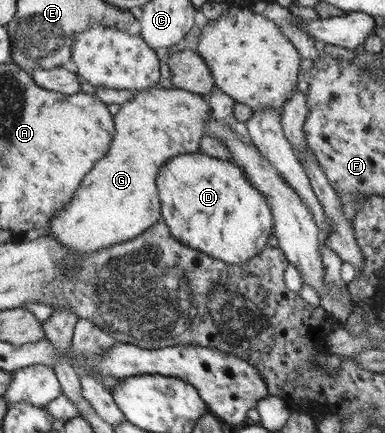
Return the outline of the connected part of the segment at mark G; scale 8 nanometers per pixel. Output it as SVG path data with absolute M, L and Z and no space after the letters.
M166 84L134 92L130 100L119 107L113 118L114 135L108 151L88 171L74 191L70 203L56 211L48 221L46 235L56 238L74 254L90 254L104 246L131 240L140 235L160 218L160 206L155 178L164 162L171 157L191 154L198 150L198 141L206 135L206 119L211 107L204 95L178 88L166 88Z

